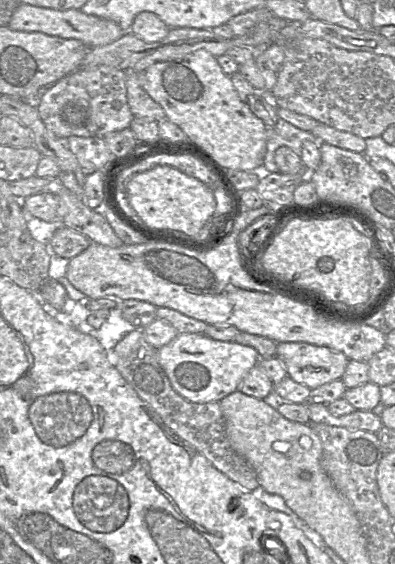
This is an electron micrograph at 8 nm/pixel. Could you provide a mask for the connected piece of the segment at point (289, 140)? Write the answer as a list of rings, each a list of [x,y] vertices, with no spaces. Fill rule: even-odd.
[[[281,118],[277,120],[273,129],[275,136],[267,141],[263,164],[268,172],[278,173],[278,168],[274,162],[274,153],[279,147],[286,146],[300,156],[304,141],[311,141],[318,148],[324,142],[316,138],[311,132],[301,130]]]

